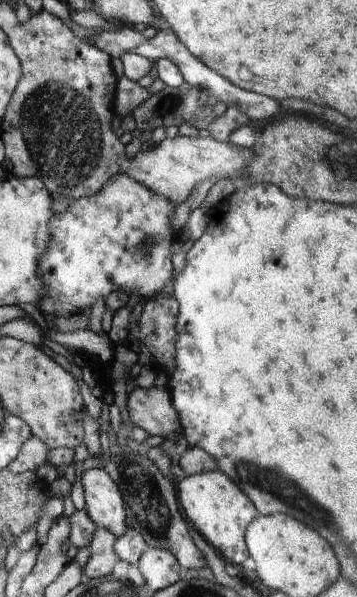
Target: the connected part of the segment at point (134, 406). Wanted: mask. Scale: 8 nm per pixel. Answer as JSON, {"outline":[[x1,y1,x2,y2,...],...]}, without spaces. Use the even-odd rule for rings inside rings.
{"outline":[[134,388,127,395,127,410,134,425,142,427,150,436,158,435,166,441,182,435,168,388]]}

